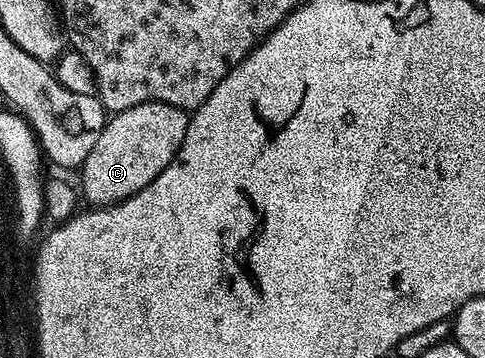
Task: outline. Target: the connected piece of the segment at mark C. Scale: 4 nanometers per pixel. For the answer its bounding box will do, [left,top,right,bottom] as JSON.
[81,103,188,207]

